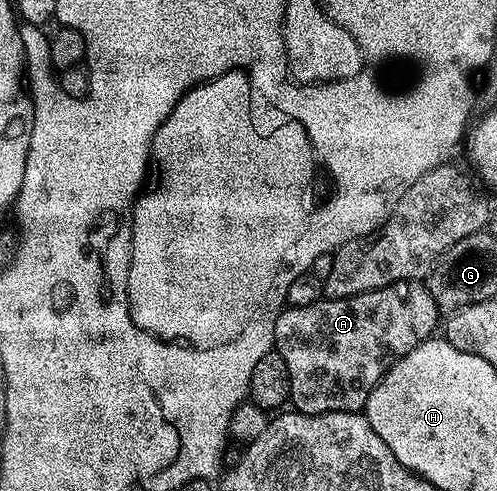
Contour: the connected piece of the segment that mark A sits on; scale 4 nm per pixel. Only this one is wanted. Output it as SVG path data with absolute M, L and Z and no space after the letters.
M420 282L391 284L373 292L363 292L345 300L327 298L314 302L314 306L285 307L274 326L274 350L282 354L286 370L290 370L290 404L302 414L317 416L327 412L363 413L366 402L380 377L394 361L400 360L414 346L433 339L441 323L442 313L427 287Z

